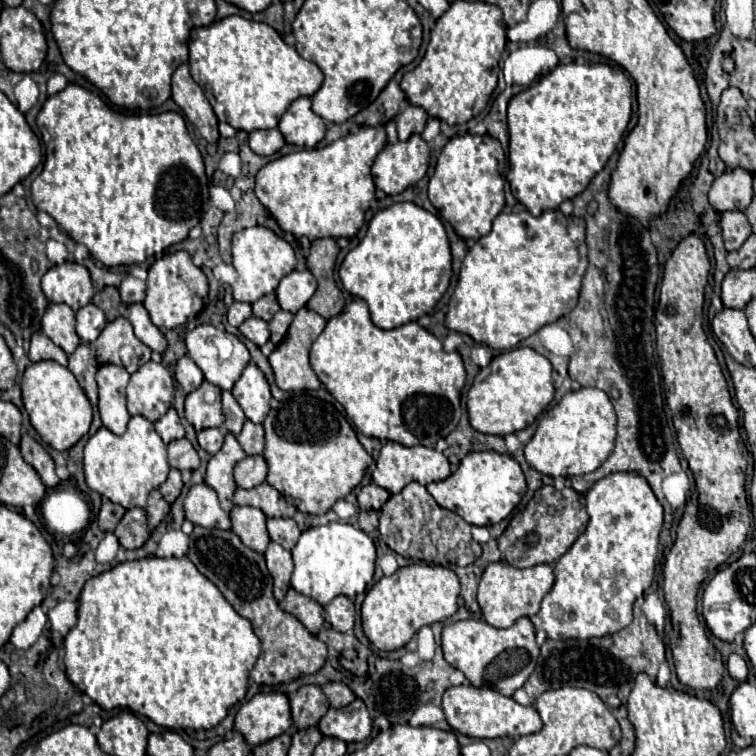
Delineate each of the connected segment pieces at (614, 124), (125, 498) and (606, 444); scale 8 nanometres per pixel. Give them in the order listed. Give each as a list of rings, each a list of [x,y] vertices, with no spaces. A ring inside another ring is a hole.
[[[570,62],[570,64],[558,64],[552,72],[548,72],[546,76],[542,76],[536,84],[532,84],[530,88],[522,90],[520,94],[516,94],[507,108],[507,124],[509,133],[509,149],[510,149],[510,170],[506,174],[508,182],[510,182],[510,188],[512,188],[512,194],[518,202],[522,202],[534,216],[540,216],[542,212],[546,210],[556,210],[564,200],[570,200],[574,196],[578,196],[586,186],[588,182],[604,168],[604,164],[608,162],[608,158],[614,154],[618,142],[622,140],[624,132],[626,132],[626,126],[630,122],[630,114],[632,114],[632,98],[630,98],[630,90],[632,90],[632,84],[630,80],[626,78],[624,72],[620,70],[614,70],[610,64],[576,64],[576,62]]]
[[[132,416],[128,430],[122,436],[116,436],[102,426],[84,446],[84,472],[88,486],[124,508],[146,508],[148,494],[166,480],[168,470],[166,444],[156,434],[154,422],[144,416]]]
[[[578,388],[552,406],[526,444],[524,454],[532,468],[552,478],[594,472],[614,450],[616,412],[610,396],[600,388]]]

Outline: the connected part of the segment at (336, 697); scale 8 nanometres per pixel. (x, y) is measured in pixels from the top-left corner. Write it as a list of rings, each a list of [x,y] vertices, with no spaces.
[[[328,682],[328,684],[324,686],[324,694],[328,696],[332,708],[344,708],[344,706],[348,706],[352,700],[356,700],[354,692],[352,692],[346,684],[342,684],[342,682]]]

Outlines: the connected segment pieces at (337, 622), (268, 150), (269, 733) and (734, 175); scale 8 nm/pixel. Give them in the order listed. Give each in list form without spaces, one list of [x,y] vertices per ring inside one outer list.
[[[336,596],[326,606],[326,620],[338,632],[350,632],[354,626],[354,602],[348,596]]]
[[[272,128],[272,130],[254,130],[254,132],[250,132],[248,144],[250,144],[250,148],[256,154],[260,154],[260,156],[272,156],[286,142],[284,142],[284,136],[280,134],[280,130],[278,128]]]
[[[260,692],[240,706],[234,728],[248,744],[262,744],[288,732],[292,726],[290,702],[284,692]]]
[[[744,168],[726,170],[712,182],[708,196],[716,212],[746,208],[752,200],[752,174]]]

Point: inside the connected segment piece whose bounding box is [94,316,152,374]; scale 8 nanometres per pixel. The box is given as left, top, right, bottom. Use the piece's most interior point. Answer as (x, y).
(117, 338)

